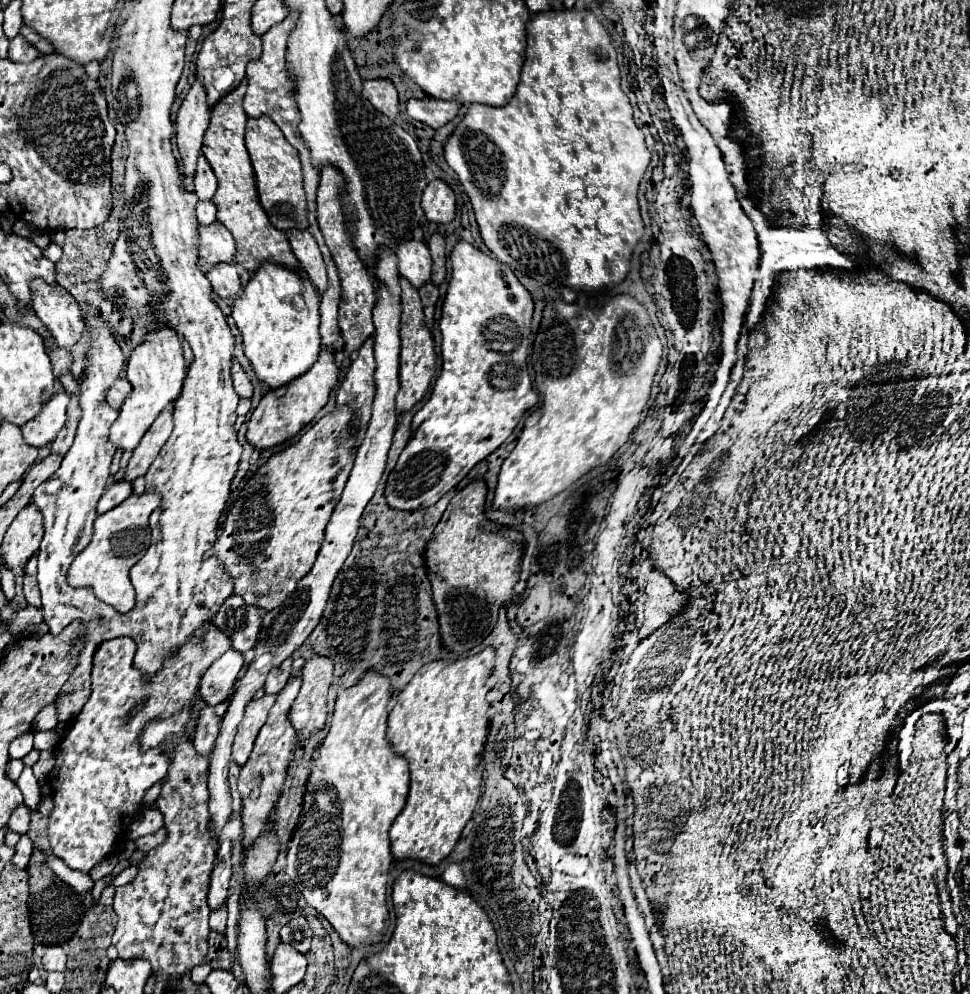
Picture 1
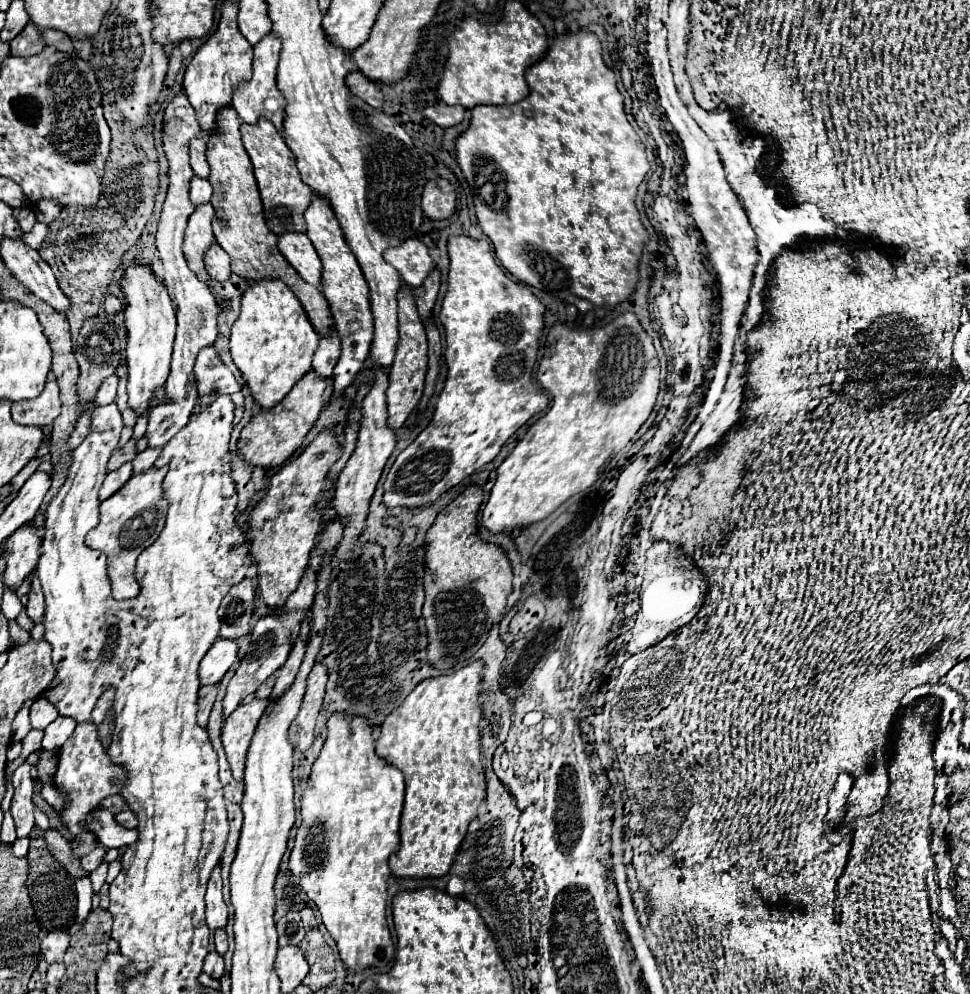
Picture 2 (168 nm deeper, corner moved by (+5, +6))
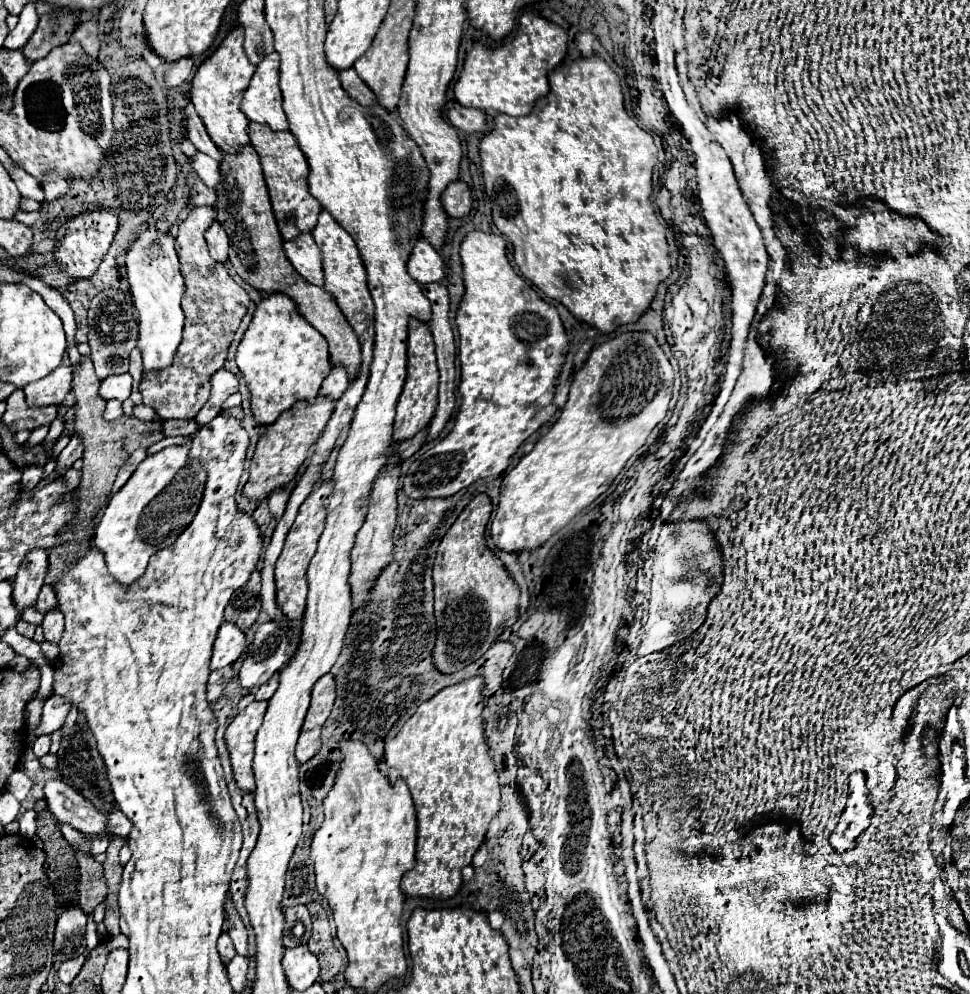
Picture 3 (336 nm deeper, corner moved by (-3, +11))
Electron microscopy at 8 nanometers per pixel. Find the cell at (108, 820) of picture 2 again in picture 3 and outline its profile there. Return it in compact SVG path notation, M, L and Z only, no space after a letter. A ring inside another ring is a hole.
M60 778L48 780L44 784L44 798L48 802L50 812L56 816L60 824L70 824L82 834L108 836L106 834L108 816L102 812L96 812L96 808L92 808L88 800L84 800L78 792L74 792L74 788L68 782Z

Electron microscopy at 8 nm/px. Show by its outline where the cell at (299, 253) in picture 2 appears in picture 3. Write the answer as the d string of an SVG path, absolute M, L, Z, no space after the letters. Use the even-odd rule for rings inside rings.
M300 234L298 238L284 242L284 252L294 270L314 286L324 284L320 248L316 246L312 234Z

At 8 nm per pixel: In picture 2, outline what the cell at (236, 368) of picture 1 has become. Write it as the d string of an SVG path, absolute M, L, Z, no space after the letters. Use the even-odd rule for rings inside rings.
M204 347L196 357L196 381L198 381L198 395L202 397L194 409L200 405L208 405L208 395L212 389L218 393L238 393L242 385L236 381L232 371L222 363L220 355L214 347Z

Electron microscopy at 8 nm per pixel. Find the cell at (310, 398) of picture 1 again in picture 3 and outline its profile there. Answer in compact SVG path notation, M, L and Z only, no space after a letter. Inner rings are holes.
M316 398L316 404L294 404L288 412L284 412L284 416L280 416L280 420L276 420L276 424L266 426L264 434L256 444L254 458L250 462L250 480L242 490L244 496L252 502L260 502L266 500L274 490L286 488L296 478L300 466L308 458L310 448L322 436L332 412L332 400Z

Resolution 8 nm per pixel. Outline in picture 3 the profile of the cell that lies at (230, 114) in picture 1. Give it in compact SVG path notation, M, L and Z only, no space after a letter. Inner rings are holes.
M244 146L238 154L226 154L220 164L220 182L216 186L218 202L216 202L216 220L224 226L228 238L230 238L230 262L238 276L248 282L252 288L266 292L266 294L286 294L294 300L300 316L308 324L312 324L316 330L322 332L322 336L328 340L330 346L330 360L332 366L344 366L348 372L348 378L354 380L358 376L362 356L360 356L360 342L332 296L324 292L320 286L308 284L292 264L288 262L284 250L282 250L282 236L278 232L274 212L270 206L266 182L262 176L260 158L256 156L256 150L252 146Z

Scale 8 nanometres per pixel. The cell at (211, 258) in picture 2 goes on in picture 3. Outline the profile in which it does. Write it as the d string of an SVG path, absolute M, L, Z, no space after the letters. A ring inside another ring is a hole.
M214 220L204 236L206 236L206 244L210 248L210 256L224 264L228 260L228 236L226 236L224 228L220 226L220 222Z

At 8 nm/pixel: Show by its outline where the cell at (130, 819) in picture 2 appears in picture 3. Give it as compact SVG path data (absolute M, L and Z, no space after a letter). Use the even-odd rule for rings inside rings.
M116 810L116 812L112 812L112 814L108 816L108 834L128 836L130 828L132 828L130 820L128 820L128 818L126 818L126 816L124 816L120 810Z

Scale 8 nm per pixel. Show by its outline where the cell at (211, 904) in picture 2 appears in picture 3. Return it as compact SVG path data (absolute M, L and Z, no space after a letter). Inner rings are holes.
M232 900L226 902L226 920L230 922L228 934L230 934L230 938L232 938L234 946L236 946L236 952L238 952L240 956L248 958L248 956L250 956L250 954L248 954L248 932L246 932L246 928L244 928L244 924L242 924L242 920L240 920L240 916L238 916L238 912L236 912L236 908L234 908L234 904L232 904Z

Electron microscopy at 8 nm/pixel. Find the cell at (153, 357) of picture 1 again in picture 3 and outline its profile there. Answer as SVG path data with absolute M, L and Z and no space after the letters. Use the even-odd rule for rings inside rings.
M154 228L144 230L128 248L126 268L128 268L130 292L134 298L134 306L138 310L138 328L140 328L138 346L142 350L144 372L168 368L182 340L182 326L184 326L184 312L180 308L180 300L184 294L184 280L174 250L174 236L170 232L160 232Z

